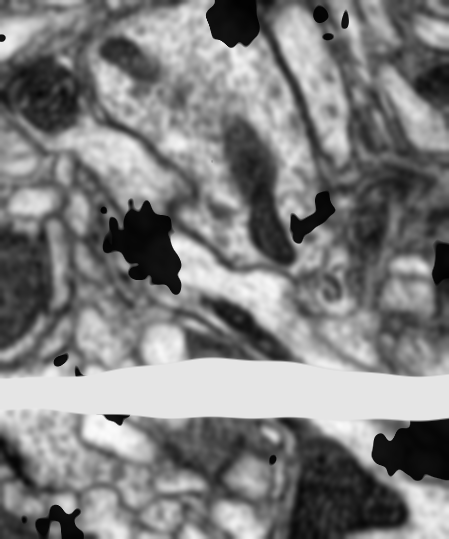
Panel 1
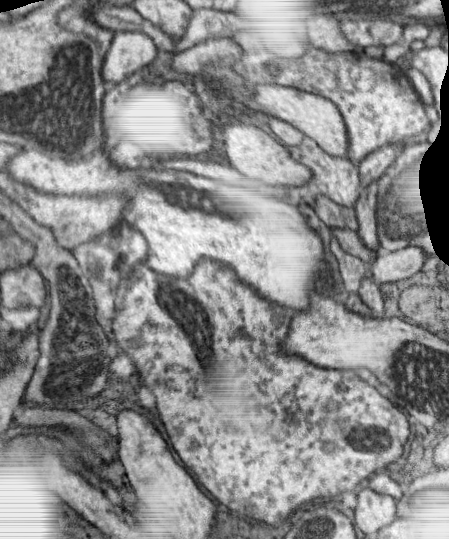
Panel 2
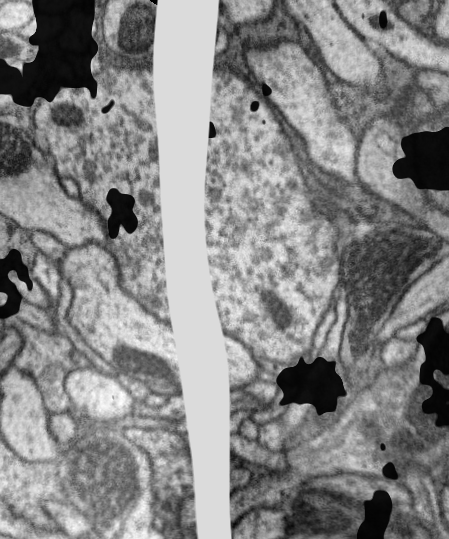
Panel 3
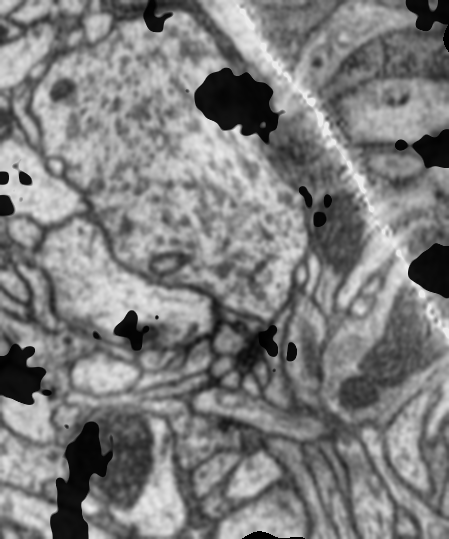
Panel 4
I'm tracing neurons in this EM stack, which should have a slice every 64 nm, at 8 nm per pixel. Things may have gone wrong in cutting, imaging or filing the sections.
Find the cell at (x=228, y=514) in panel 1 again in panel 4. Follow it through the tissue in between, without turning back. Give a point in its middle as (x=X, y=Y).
(x=254, y=474)

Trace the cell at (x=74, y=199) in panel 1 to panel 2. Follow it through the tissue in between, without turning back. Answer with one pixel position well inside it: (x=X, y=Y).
(x=352, y=271)

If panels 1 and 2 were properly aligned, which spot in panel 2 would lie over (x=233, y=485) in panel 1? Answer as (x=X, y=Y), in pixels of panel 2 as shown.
(x=149, y=80)

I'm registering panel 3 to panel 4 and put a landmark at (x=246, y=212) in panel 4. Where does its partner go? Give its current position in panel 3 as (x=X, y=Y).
(x=267, y=246)

